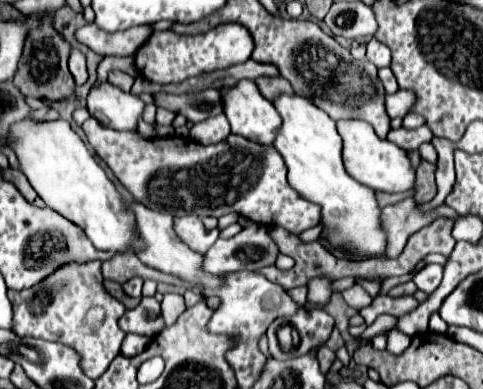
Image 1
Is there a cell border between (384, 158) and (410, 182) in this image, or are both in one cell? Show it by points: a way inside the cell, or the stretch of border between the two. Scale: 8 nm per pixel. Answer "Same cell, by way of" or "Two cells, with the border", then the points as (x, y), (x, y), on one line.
Same cell, by way of (392, 172)

